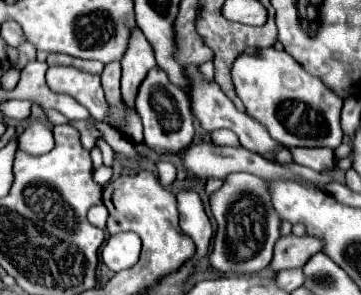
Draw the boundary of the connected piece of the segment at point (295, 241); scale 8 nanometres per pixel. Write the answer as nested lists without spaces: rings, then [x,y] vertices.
[[[281,237],[275,245],[275,255],[271,261],[271,269],[275,273],[283,271],[283,269],[297,269],[303,267],[315,253],[321,251],[321,241],[317,237]]]

